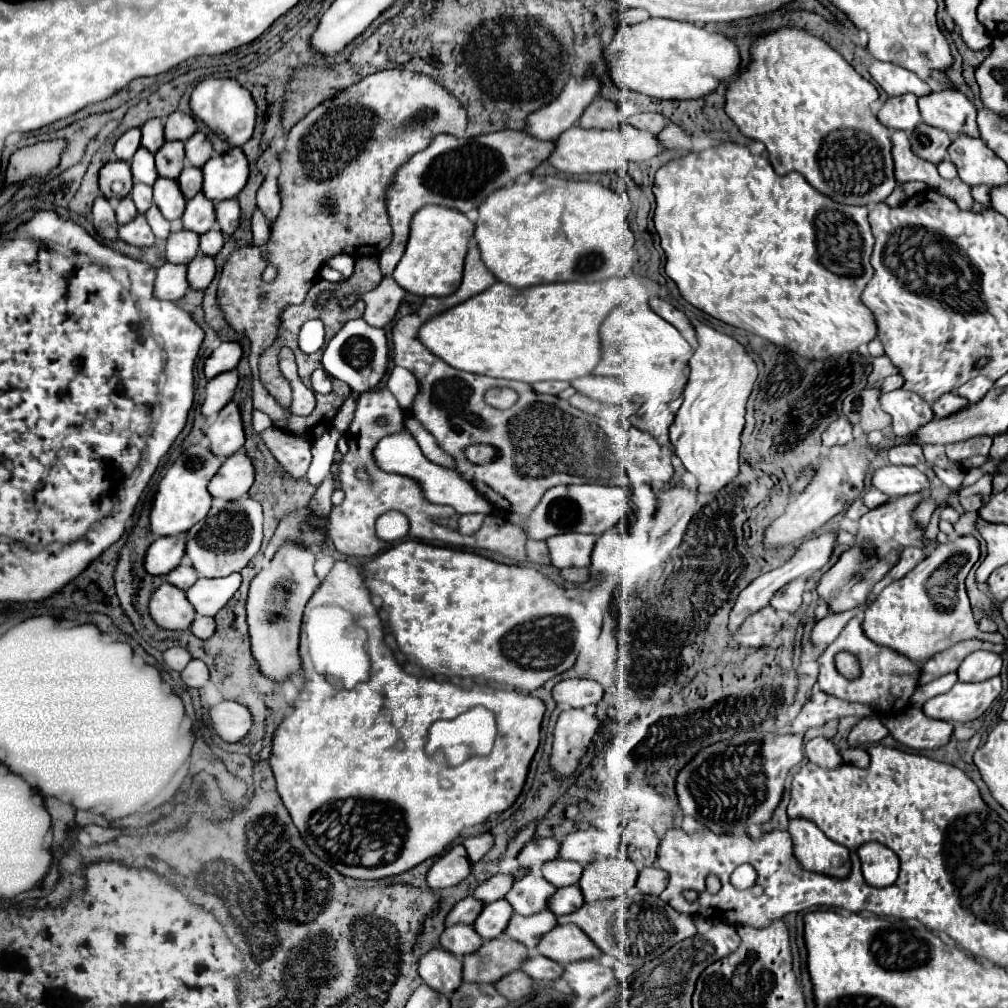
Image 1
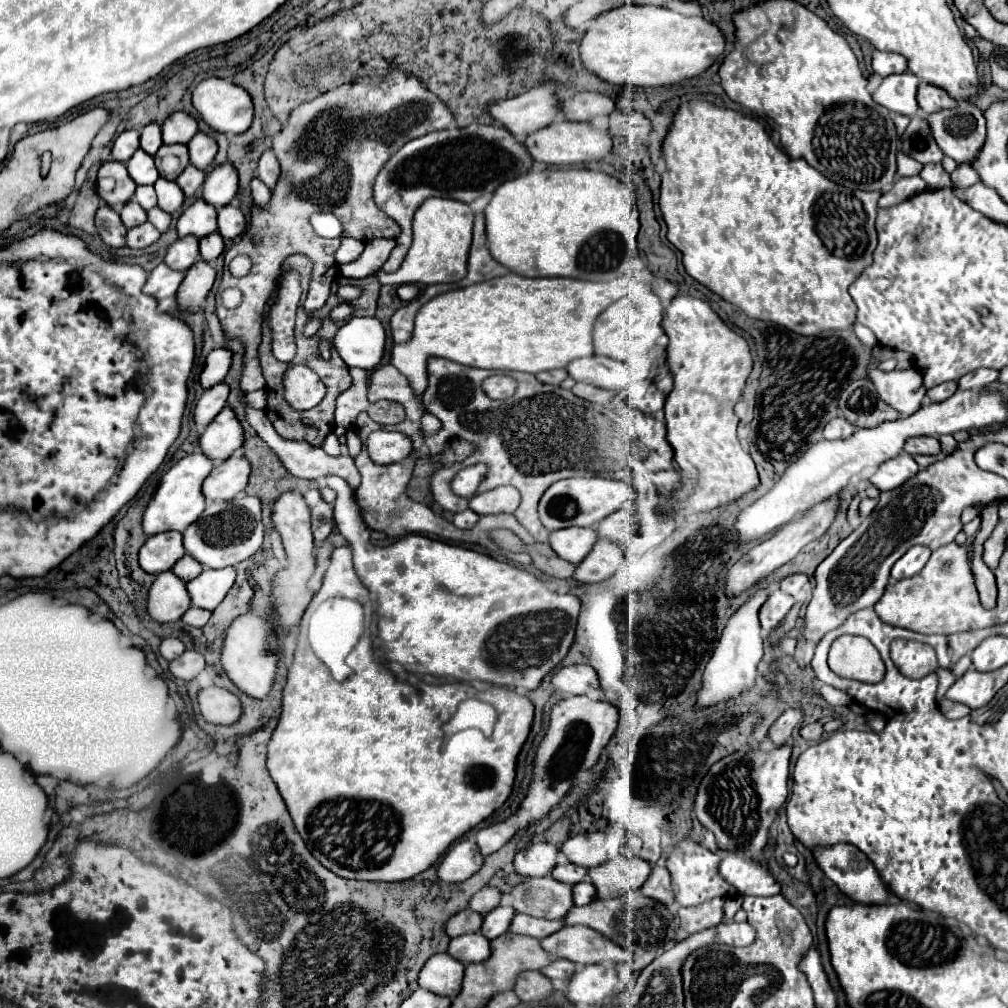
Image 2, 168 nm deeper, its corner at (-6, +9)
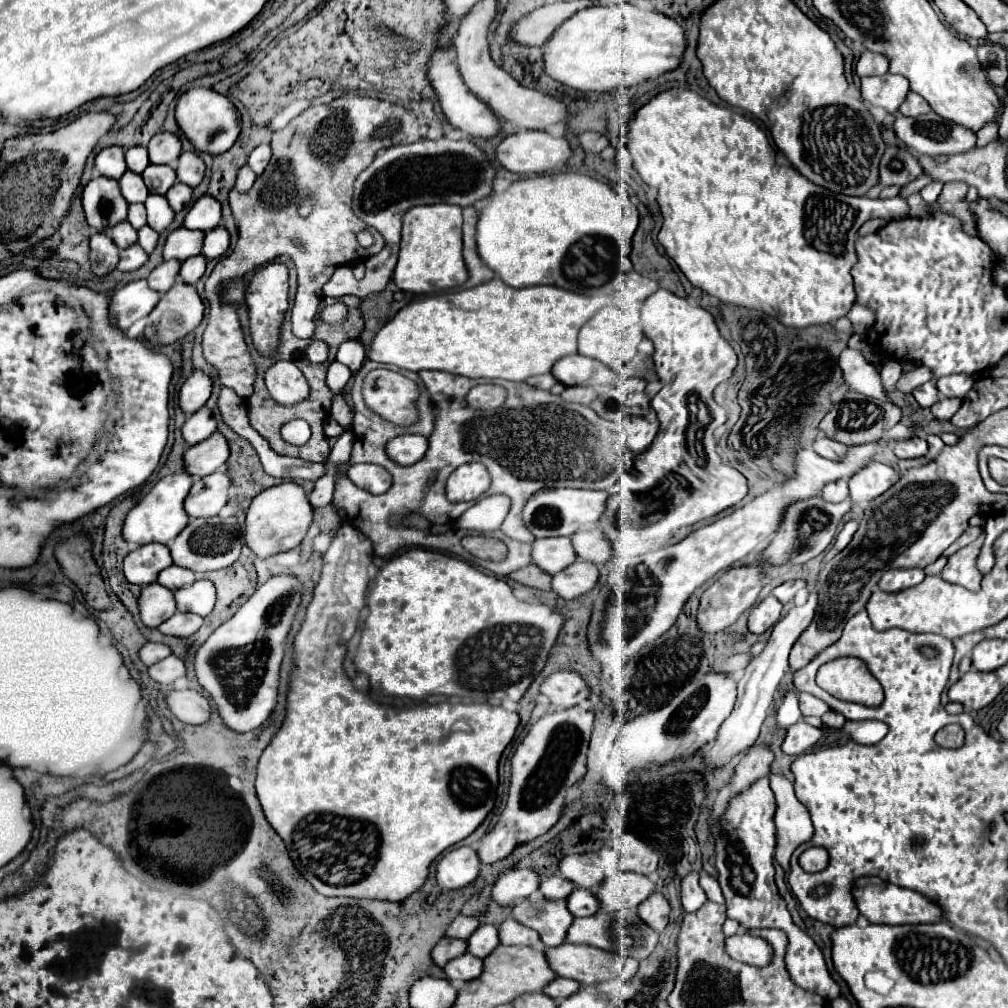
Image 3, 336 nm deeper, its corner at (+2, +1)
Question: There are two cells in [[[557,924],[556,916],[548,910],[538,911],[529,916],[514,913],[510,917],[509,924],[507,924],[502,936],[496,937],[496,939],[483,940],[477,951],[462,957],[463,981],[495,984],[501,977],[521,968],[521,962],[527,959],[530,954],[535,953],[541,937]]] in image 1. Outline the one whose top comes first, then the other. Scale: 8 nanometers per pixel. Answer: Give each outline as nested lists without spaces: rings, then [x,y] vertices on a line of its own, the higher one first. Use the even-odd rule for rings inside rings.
[[[548,910],[538,911],[529,916],[514,913],[503,936],[519,941],[525,945],[530,954],[534,954],[541,937],[557,924],[556,916]]]
[[[506,938],[483,940],[477,951],[462,957],[463,981],[492,983],[511,971],[521,968],[521,962],[530,956],[525,945]]]

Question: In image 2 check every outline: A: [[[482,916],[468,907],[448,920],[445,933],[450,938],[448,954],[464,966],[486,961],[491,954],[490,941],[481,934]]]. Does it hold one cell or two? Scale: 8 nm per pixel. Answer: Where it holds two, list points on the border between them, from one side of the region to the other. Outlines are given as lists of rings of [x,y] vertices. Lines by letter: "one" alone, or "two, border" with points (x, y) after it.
A: two, border (479, 931), (465, 933), (450, 939)

